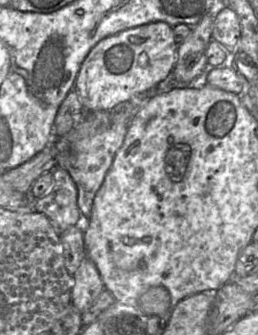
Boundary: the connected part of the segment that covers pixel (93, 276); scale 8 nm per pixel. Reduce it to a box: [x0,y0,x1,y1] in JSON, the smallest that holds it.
[71,256,104,314]

